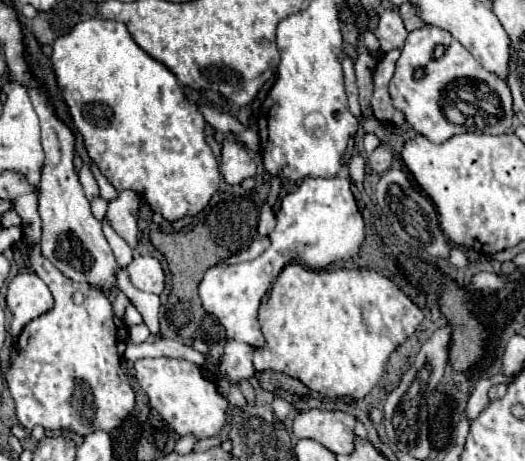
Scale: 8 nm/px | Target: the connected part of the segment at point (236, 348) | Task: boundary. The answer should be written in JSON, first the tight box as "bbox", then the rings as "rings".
{"bbox":[218,339,255,383],"rings":[[[229,339],[226,343],[224,359],[218,366],[223,378],[228,379],[230,383],[239,383],[245,378],[252,377],[255,373],[252,351],[254,351],[252,345]]]}

